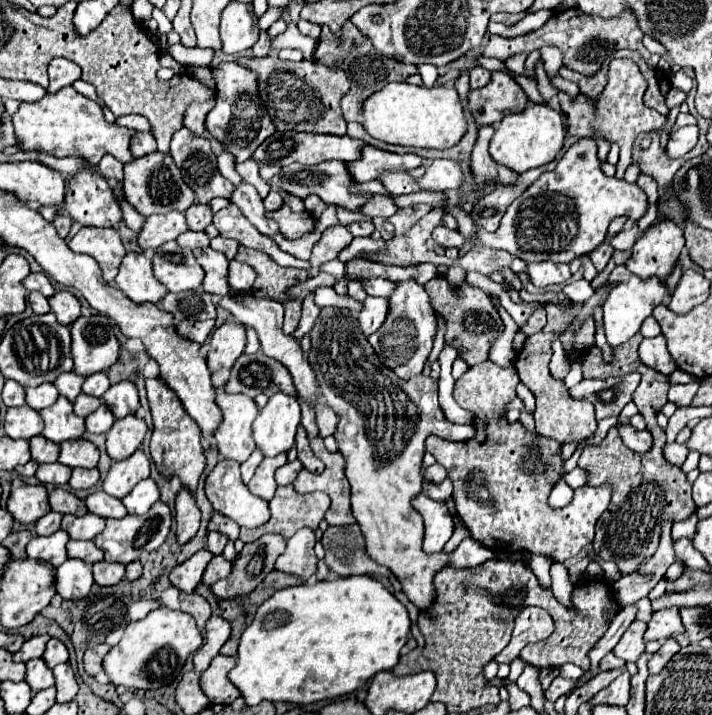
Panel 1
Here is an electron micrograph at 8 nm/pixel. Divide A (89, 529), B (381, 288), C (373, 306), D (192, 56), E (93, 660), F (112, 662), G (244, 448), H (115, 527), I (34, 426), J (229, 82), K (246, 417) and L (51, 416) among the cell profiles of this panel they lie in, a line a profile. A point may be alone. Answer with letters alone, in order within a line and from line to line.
A
B
C
D
E
F
G K
H
I
J
L

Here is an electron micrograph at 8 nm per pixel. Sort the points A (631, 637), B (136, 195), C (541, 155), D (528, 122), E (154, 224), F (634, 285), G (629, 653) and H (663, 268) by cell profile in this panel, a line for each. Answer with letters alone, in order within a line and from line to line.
A G
B
C D
E
F
H

